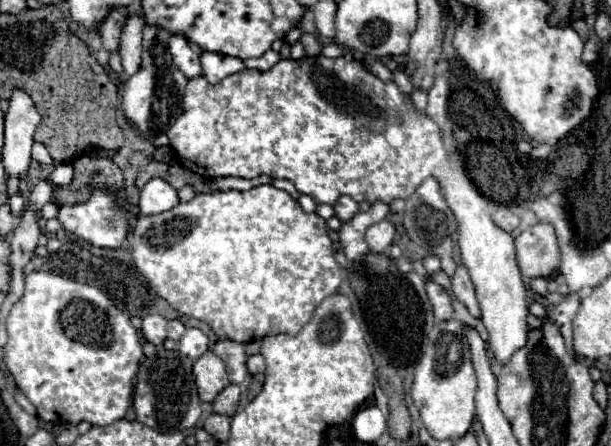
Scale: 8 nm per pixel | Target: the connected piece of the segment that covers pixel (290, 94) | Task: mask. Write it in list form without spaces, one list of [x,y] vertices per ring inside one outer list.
[[[305,56],[301,60],[279,60],[269,72],[259,72],[259,70],[241,70],[239,74],[233,74],[233,76],[227,76],[223,82],[219,84],[209,84],[203,76],[199,78],[191,78],[189,84],[187,84],[187,92],[185,92],[185,98],[183,98],[183,112],[181,116],[175,120],[173,128],[169,128],[167,132],[167,138],[173,146],[173,150],[177,152],[179,156],[179,162],[189,168],[191,172],[195,172],[197,176],[201,178],[221,178],[221,176],[239,176],[239,178],[255,178],[259,174],[267,174],[271,178],[285,178],[289,182],[295,184],[295,188],[299,190],[299,194],[307,194],[311,196],[317,204],[335,204],[339,196],[347,194],[351,196],[355,202],[369,202],[369,204],[375,204],[375,202],[383,202],[383,204],[391,204],[393,200],[397,198],[409,198],[417,186],[421,186],[427,178],[435,178],[439,182],[439,186],[443,186],[443,198],[447,202],[447,206],[451,208],[451,212],[455,214],[455,220],[457,220],[457,226],[459,226],[459,250],[461,250],[461,256],[463,256],[463,266],[469,270],[469,276],[475,284],[475,292],[477,292],[477,300],[479,300],[479,306],[481,306],[481,322],[485,324],[487,332],[489,332],[489,346],[497,358],[497,362],[505,364],[511,354],[515,350],[519,350],[525,342],[527,342],[527,322],[525,322],[525,316],[527,316],[527,306],[529,306],[529,300],[527,300],[527,290],[525,290],[525,284],[523,284],[523,278],[519,274],[519,268],[517,268],[517,260],[515,260],[515,246],[513,246],[513,236],[507,234],[505,230],[501,230],[493,220],[491,220],[491,214],[489,214],[489,202],[481,196],[481,192],[477,190],[477,186],[469,180],[461,160],[457,160],[453,154],[447,152],[445,144],[443,144],[443,132],[441,128],[423,112],[417,112],[415,106],[411,104],[411,98],[407,94],[403,94],[393,82],[383,82],[379,80],[377,76],[373,76],[371,72],[367,72],[361,62],[353,60],[345,60],[345,58],[337,58],[337,60],[331,60],[331,58],[325,58],[325,56]]]

